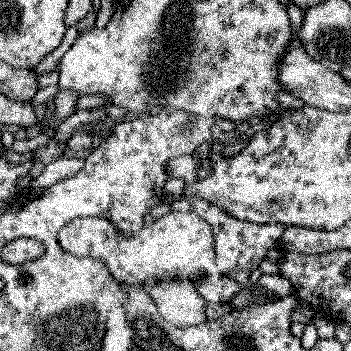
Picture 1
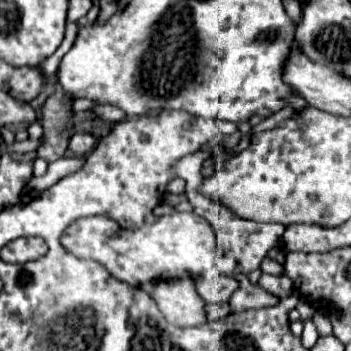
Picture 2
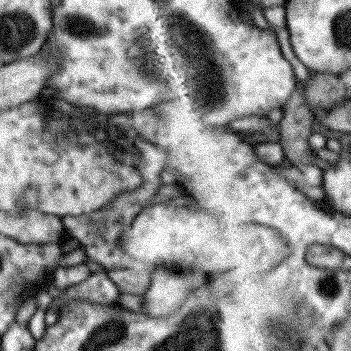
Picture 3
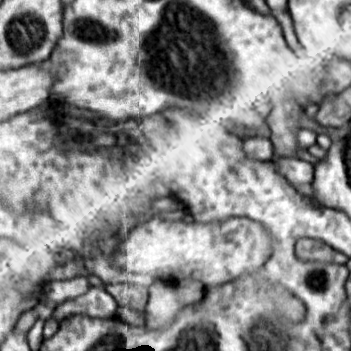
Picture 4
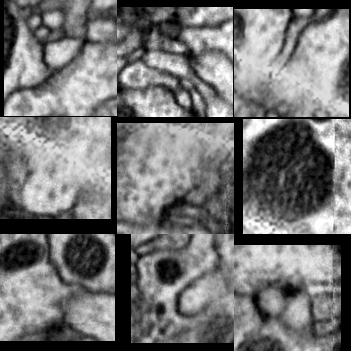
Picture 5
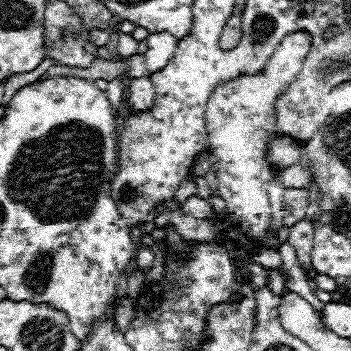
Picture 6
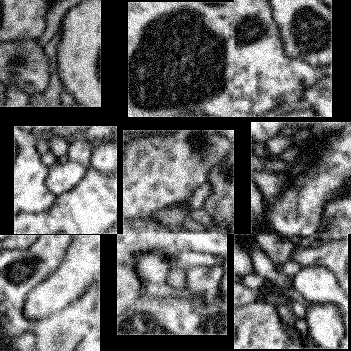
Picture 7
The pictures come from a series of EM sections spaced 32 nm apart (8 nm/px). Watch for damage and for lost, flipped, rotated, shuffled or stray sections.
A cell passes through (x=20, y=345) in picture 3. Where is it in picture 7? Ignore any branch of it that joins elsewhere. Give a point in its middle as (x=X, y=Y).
(x=325, y=323)

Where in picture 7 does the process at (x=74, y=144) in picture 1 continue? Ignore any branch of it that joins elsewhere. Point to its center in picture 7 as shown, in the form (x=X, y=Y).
(x=109, y=159)

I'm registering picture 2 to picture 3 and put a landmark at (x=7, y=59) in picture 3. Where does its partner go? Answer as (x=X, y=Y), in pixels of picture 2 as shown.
(x=339, y=68)

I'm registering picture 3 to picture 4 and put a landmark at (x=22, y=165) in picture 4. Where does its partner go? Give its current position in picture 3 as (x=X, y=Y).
(x=12, y=160)

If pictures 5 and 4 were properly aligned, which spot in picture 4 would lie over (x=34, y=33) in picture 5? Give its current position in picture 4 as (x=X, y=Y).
(x=323, y=152)

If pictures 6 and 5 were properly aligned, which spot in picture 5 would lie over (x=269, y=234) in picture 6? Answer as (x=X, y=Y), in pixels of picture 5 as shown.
(x=129, y=42)

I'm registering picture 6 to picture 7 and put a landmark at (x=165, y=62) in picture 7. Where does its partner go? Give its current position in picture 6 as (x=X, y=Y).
(x=58, y=162)

